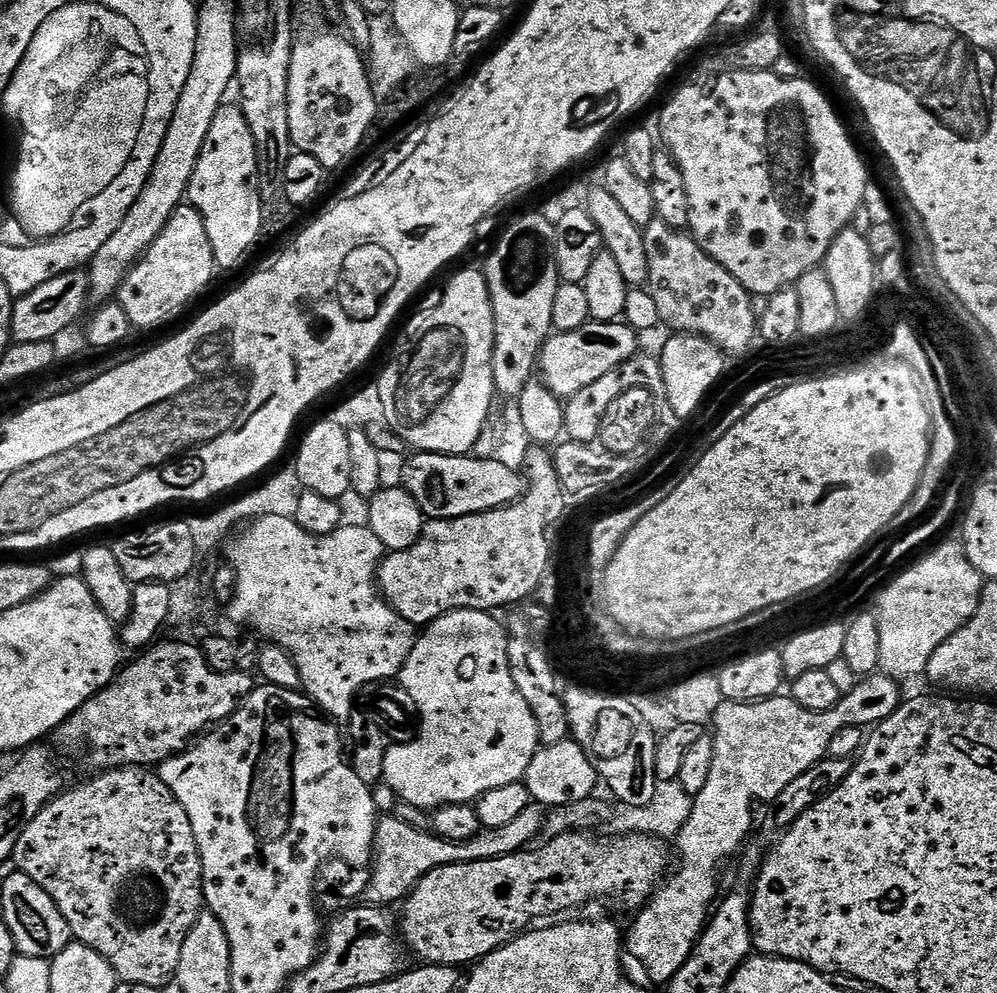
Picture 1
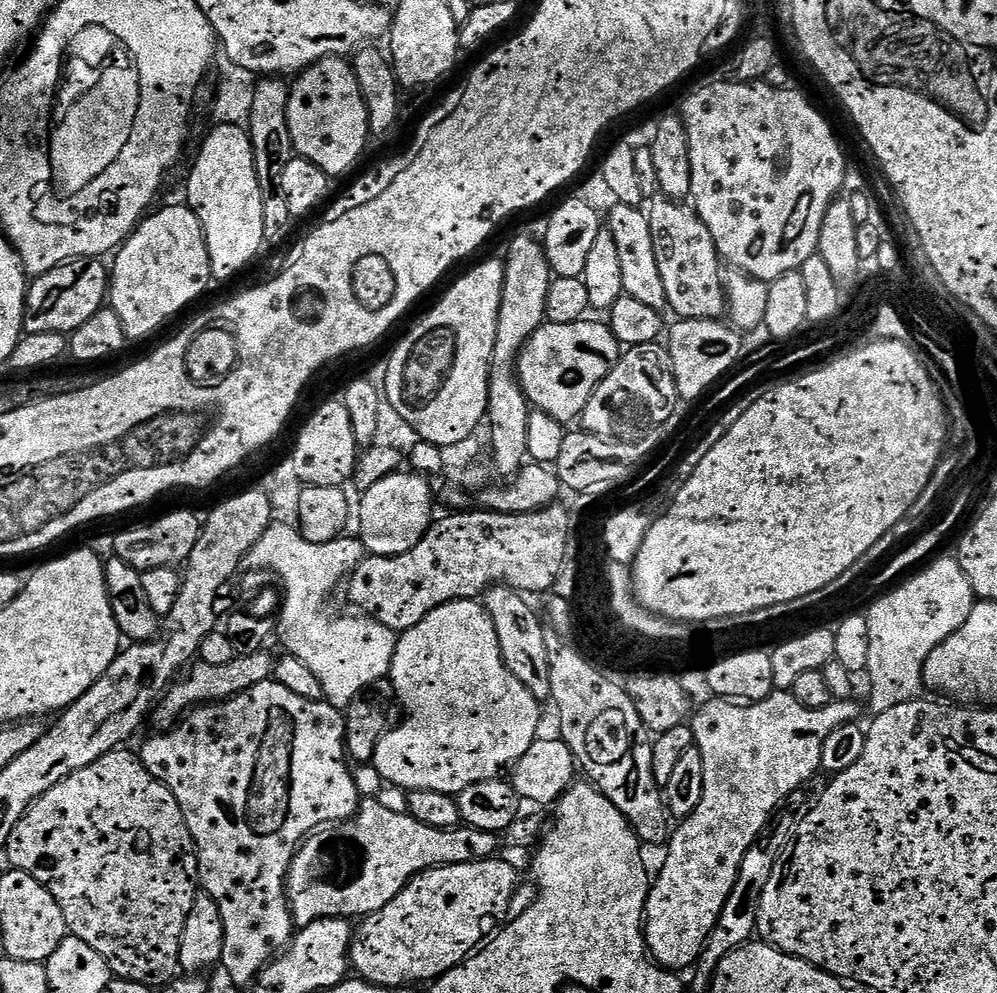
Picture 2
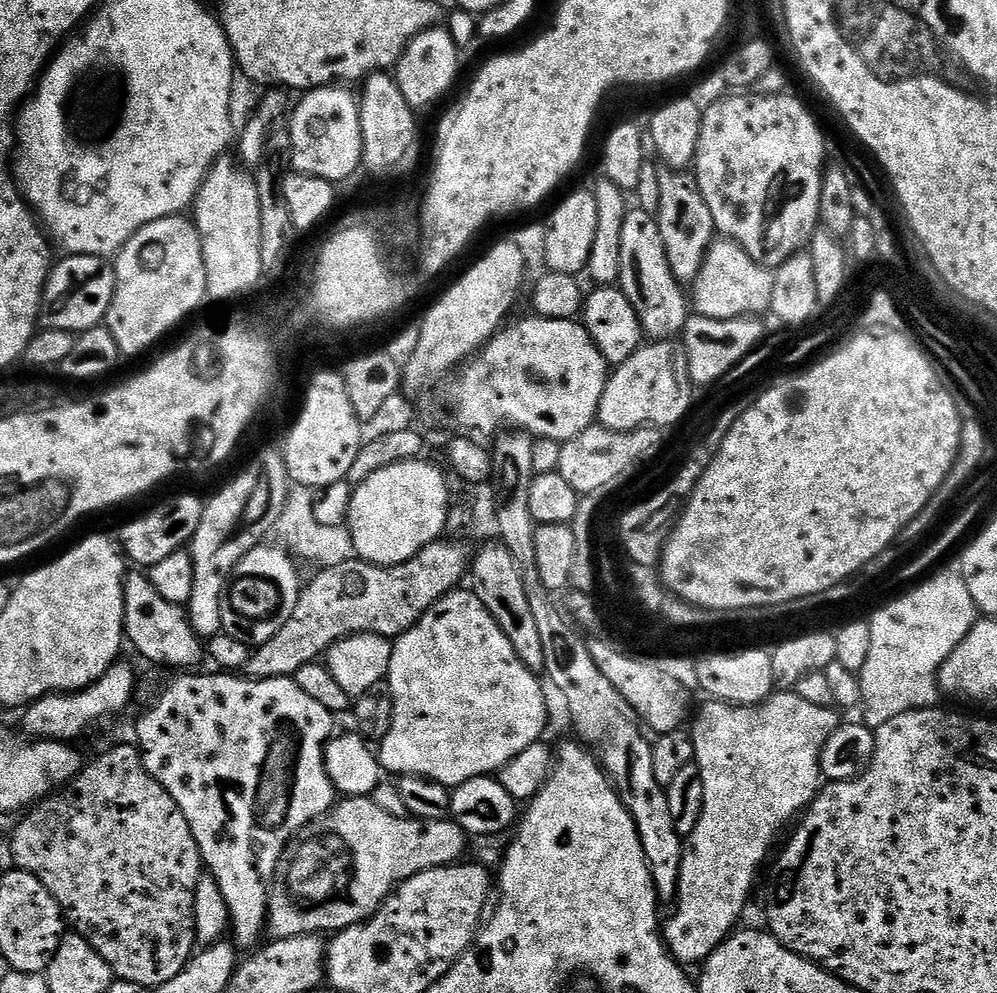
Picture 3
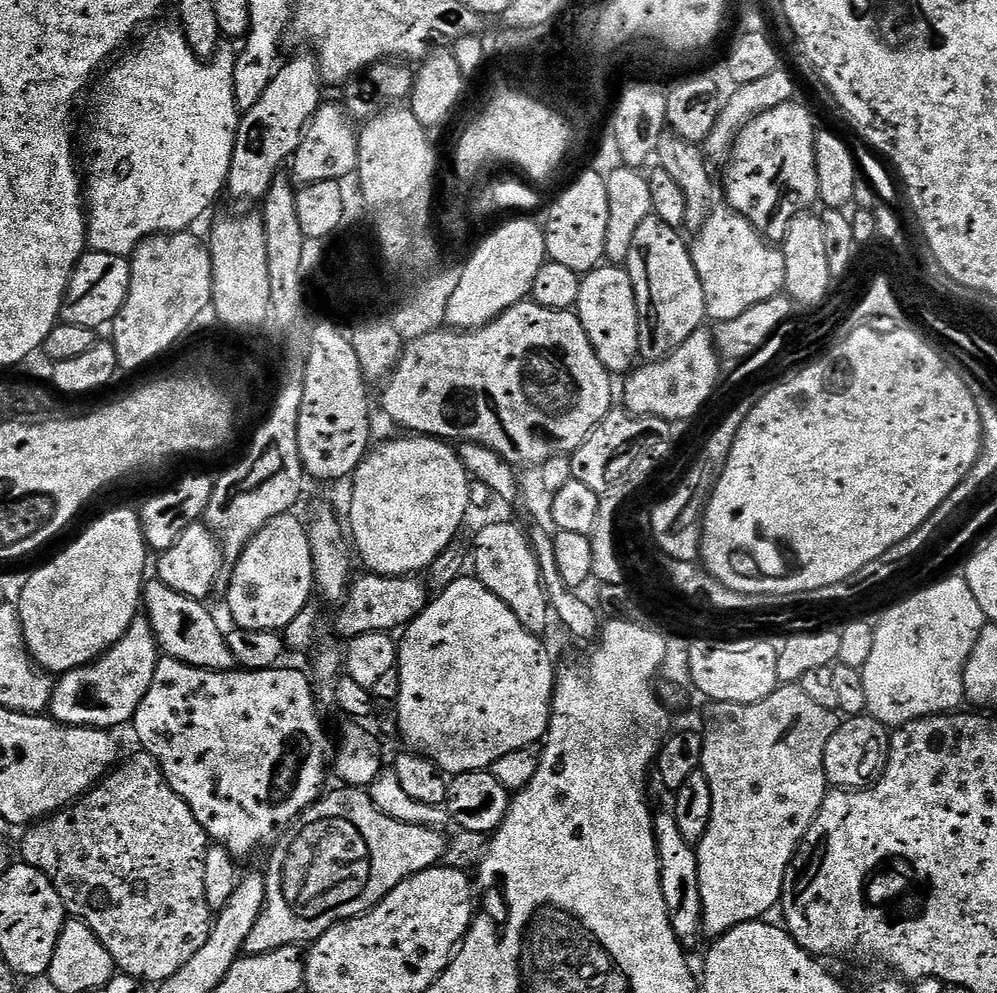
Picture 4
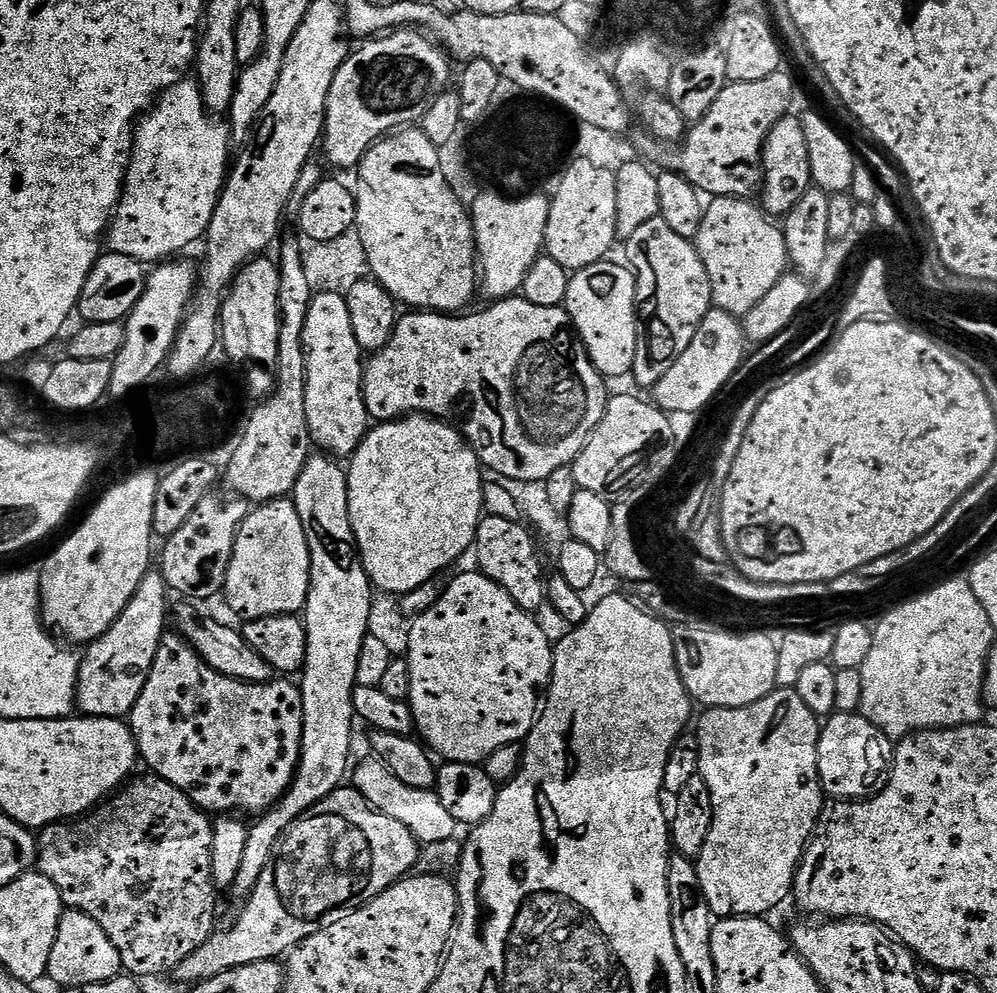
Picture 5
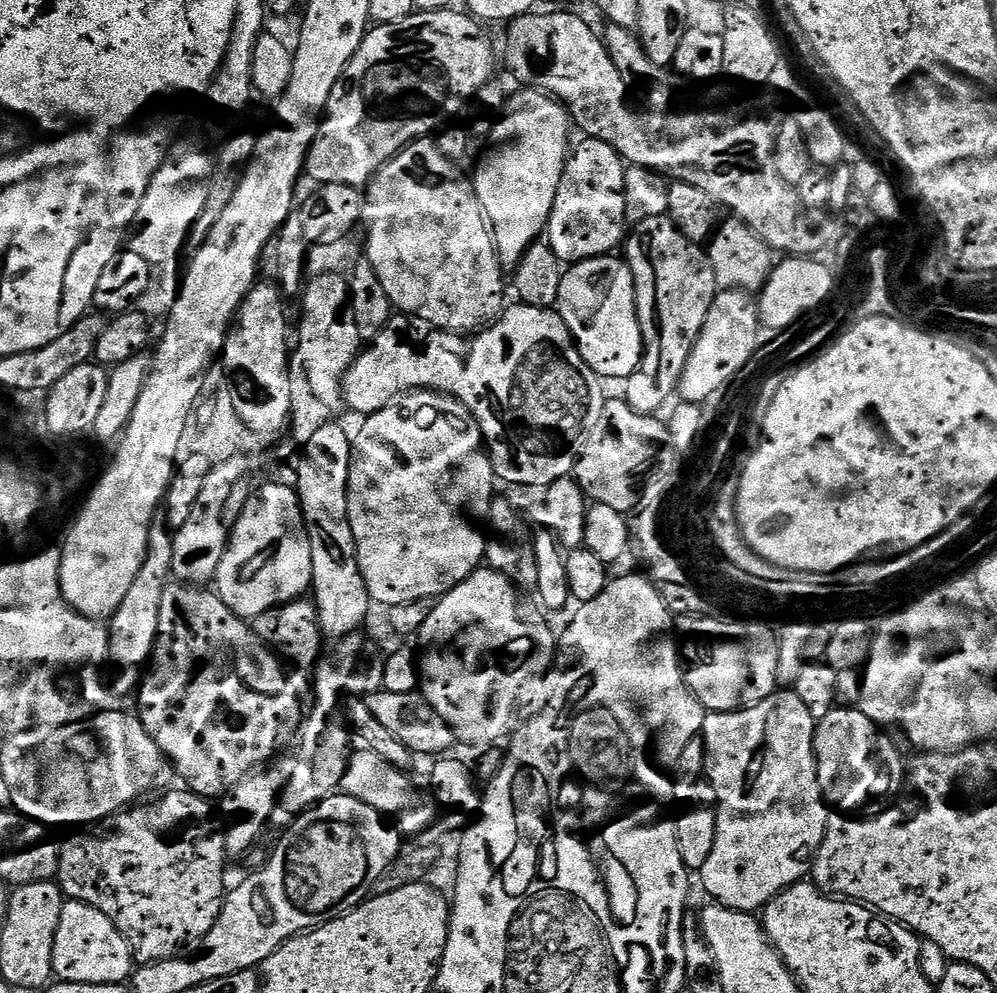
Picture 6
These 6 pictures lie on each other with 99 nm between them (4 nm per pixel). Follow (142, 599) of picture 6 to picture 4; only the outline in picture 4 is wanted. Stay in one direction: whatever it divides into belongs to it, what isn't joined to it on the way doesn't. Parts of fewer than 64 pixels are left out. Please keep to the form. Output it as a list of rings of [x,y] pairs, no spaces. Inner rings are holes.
[[[137,615],[136,621],[109,652],[86,666],[63,673],[53,683],[50,705],[52,719],[59,724],[79,728],[116,730],[119,724],[127,725],[136,715],[142,698],[146,698],[150,682],[154,682],[154,670],[161,655],[147,615]]]

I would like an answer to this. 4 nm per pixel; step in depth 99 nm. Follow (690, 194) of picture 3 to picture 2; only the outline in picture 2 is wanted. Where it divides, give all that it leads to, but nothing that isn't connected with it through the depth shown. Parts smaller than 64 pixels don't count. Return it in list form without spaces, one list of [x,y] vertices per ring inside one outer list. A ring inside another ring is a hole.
[[[659,194],[651,197],[651,199],[647,201],[646,211],[648,213],[648,221],[650,222],[650,234],[654,238],[654,258],[658,261],[658,274],[662,278],[662,290],[666,290],[668,308],[671,309],[671,311],[676,311],[677,313],[675,315],[682,320],[720,320],[721,317],[728,312],[728,300],[725,292],[725,273],[723,271],[720,272],[722,261],[716,252],[714,238],[710,238],[710,230],[706,230],[706,222],[702,222],[702,218],[698,215],[695,207],[693,207],[691,203],[671,200]]]

